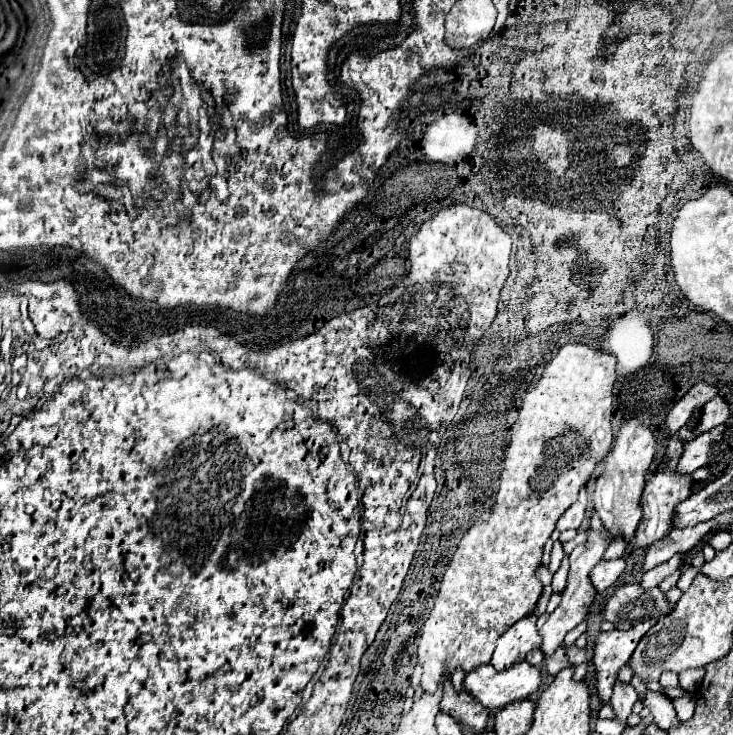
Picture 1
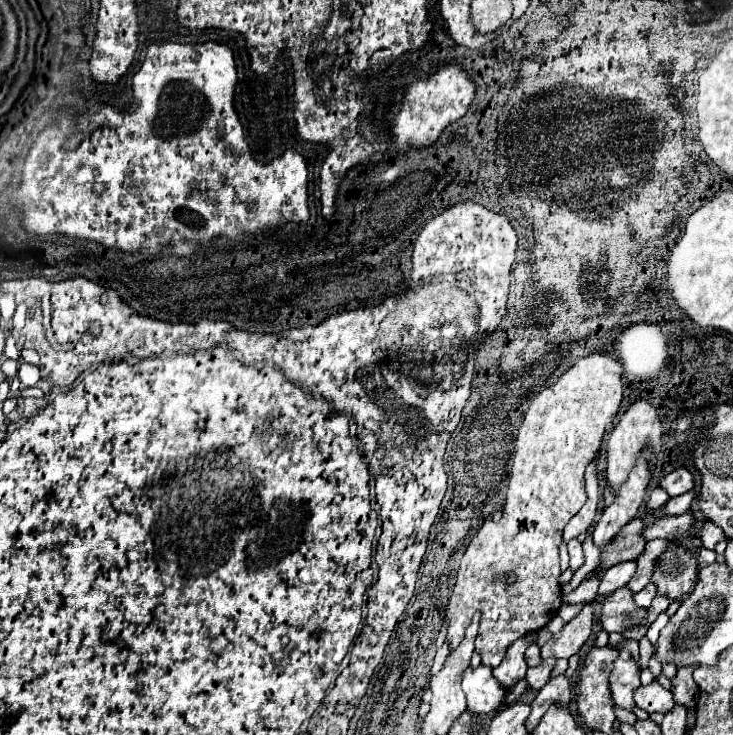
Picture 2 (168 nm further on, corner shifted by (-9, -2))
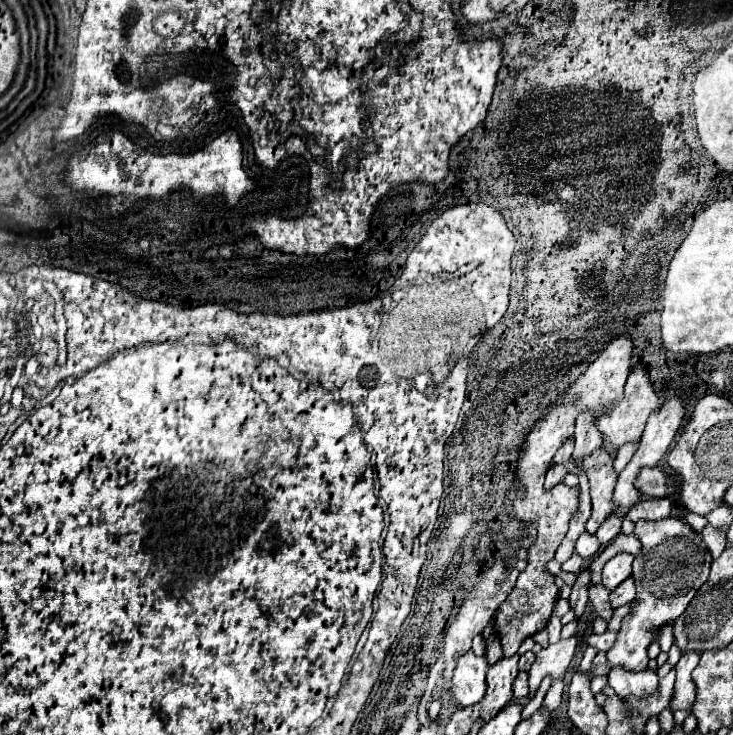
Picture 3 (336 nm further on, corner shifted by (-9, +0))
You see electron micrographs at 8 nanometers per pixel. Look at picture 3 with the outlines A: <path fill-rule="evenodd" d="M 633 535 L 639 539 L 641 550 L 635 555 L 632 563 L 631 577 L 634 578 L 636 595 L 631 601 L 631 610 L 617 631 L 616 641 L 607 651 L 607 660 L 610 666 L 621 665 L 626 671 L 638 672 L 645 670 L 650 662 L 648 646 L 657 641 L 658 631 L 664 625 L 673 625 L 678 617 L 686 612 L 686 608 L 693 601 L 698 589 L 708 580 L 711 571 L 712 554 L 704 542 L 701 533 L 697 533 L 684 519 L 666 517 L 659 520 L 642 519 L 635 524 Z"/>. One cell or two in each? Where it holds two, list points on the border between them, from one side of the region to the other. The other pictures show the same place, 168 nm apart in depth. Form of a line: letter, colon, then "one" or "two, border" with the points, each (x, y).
A: one

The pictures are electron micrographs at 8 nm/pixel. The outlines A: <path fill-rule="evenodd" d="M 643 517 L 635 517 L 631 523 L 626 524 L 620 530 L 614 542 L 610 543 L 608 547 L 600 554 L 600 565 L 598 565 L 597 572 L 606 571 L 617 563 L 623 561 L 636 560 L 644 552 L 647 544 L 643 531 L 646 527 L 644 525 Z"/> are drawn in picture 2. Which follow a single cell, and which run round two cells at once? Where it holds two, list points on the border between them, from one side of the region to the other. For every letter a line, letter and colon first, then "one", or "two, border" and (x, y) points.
A: one

